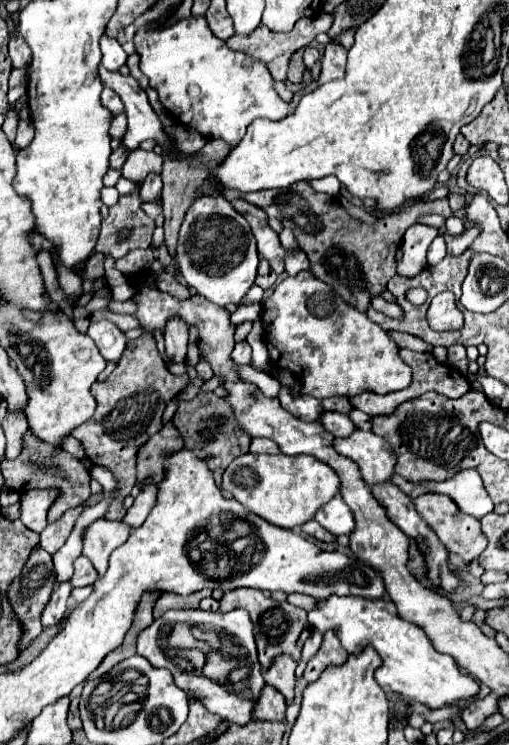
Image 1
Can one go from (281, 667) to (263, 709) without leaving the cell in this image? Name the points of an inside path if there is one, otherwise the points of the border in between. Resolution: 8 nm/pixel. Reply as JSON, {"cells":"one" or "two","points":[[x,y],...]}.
{"cells":"two","points":[[266,684],[269,684],[270,686],[274,686],[274,688],[277,688],[285,696],[285,699],[287,700],[288,704]]}

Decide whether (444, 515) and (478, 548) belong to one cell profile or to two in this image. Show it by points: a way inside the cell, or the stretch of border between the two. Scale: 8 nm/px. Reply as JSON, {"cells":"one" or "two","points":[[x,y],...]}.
{"cells":"one","points":[[459,536]]}

